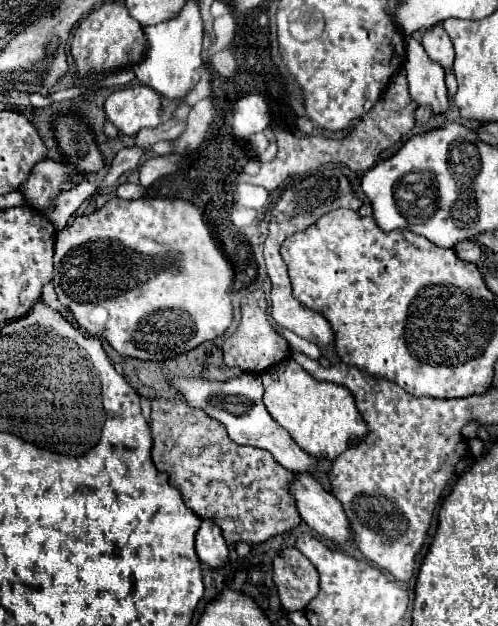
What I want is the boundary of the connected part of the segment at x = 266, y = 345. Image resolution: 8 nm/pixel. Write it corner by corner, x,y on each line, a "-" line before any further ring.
256,290
248,296
242,298
242,320
240,320
240,326
236,330
236,334
228,336
226,342
224,342
224,362
228,366
234,366
234,368
240,368
244,372
256,372
260,374
262,370
286,360
290,356
290,350
288,350
288,342
278,336
274,330
272,330
272,324
268,320
268,304
266,304
266,296
262,290

